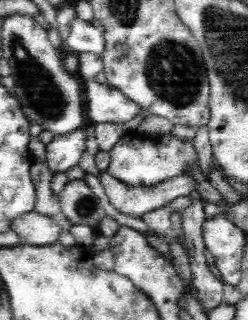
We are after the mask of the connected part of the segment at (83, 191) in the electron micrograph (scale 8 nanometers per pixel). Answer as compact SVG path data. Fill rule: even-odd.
M84 179L67 182L58 197L61 212L71 225L84 224L97 230L104 208Z

